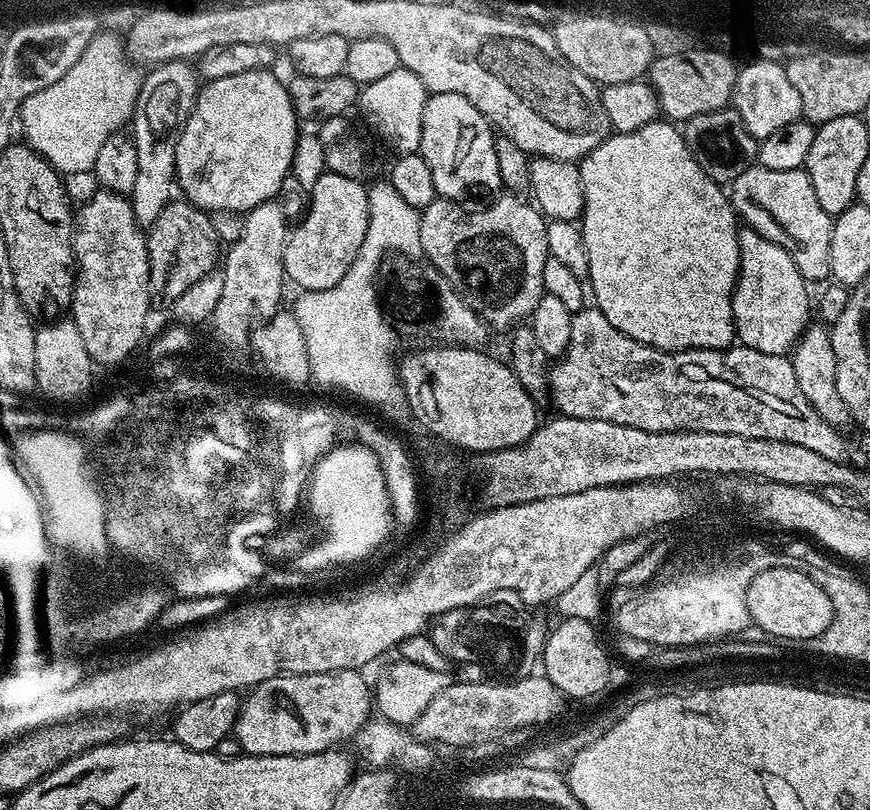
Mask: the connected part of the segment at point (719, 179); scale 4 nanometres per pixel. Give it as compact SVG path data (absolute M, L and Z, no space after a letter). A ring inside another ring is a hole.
M731 106L719 108L718 110L710 110L702 114L694 114L694 118L683 121L682 135L686 146L690 150L690 154L698 162L700 169L703 170L715 184L721 186L730 186L736 181L738 174L745 172L758 156L758 141L750 134L750 130L746 130L742 118L736 113L735 108Z

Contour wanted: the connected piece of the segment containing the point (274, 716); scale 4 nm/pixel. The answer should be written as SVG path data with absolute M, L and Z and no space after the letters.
M347 668L337 672L285 674L255 685L243 697L240 713L236 716L234 738L240 743L241 753L249 756L301 756L327 752L341 745L338 743L342 740L351 741L374 712L373 689L360 675L357 669Z

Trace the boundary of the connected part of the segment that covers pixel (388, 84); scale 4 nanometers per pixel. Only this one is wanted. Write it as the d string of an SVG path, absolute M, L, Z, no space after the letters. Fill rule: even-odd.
M403 66L390 70L378 78L378 82L363 85L358 92L358 109L364 120L396 151L396 154L416 154L422 142L424 107L430 93L424 83L408 68Z

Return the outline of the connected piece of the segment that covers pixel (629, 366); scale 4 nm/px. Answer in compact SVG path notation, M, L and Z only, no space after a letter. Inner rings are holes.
M585 306L580 309L579 312L575 313L572 318L572 325L570 326L570 342L566 346L563 356L559 357L551 365L548 374L548 383L550 385L551 403L555 406L556 412L561 416L573 416L574 418L582 419L605 419L606 422L622 423L626 426L638 427L639 430L654 431L654 432L670 432L678 431L680 429L695 429L698 427L702 431L717 431L718 434L734 434L744 435L746 438L756 439L776 439L782 442L788 443L788 422L778 422L774 424L774 428L760 428L760 424L750 424L750 414L748 414L748 420L744 420L744 410L738 410L738 408L724 408L720 398L714 398L714 396L706 396L706 394L714 394L714 390L710 392L710 384L712 380L716 378L724 378L728 376L728 370L730 370L730 376L732 380L746 380L746 373L748 372L748 380L750 382L756 382L760 384L760 375L764 372L770 373L776 370L778 374L778 380L788 380L788 398L790 400L802 400L806 398L806 394L802 394L802 386L798 386L798 378L794 378L794 366L792 365L791 359L787 355L775 356L774 354L766 354L762 350L754 350L753 348L745 348L743 346L729 346L726 348L689 348L683 352L662 352L658 348L652 348L649 344L643 344L638 342L634 338L630 338L626 334L622 334L622 330L618 330L613 326L608 319L606 314L602 314L602 310L595 306Z

